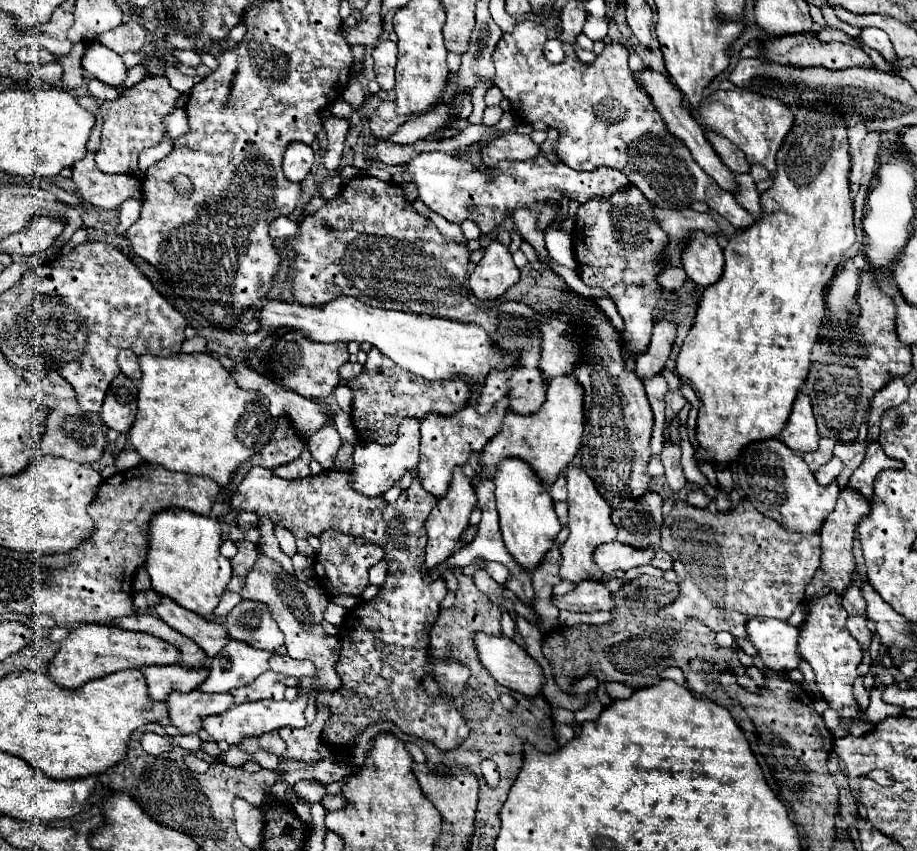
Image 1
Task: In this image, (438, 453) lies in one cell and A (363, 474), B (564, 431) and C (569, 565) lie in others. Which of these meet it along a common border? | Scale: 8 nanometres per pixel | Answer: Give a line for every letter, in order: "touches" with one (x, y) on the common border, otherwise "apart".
A: touches (419, 444)
B: touches (497, 431)
C: apart

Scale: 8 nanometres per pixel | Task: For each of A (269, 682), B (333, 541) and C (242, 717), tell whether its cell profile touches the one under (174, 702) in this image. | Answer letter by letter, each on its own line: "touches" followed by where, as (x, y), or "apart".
A: touches (232, 697)
B: apart
C: touches (215, 714)

